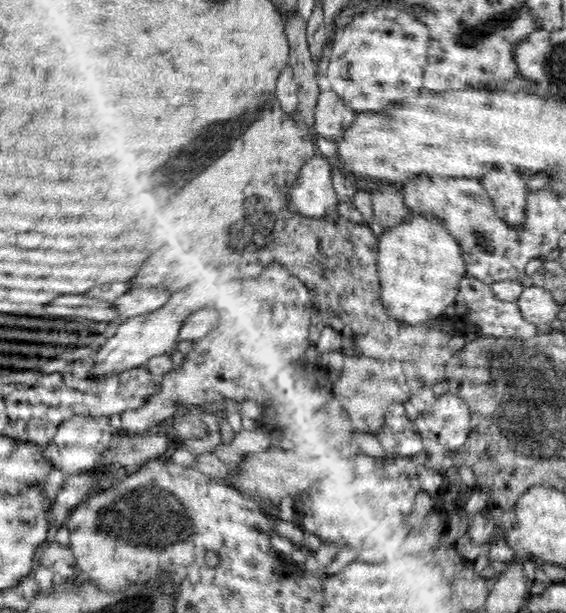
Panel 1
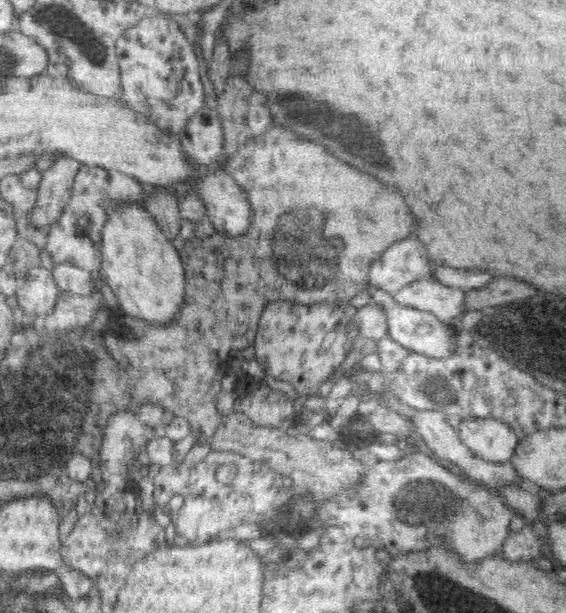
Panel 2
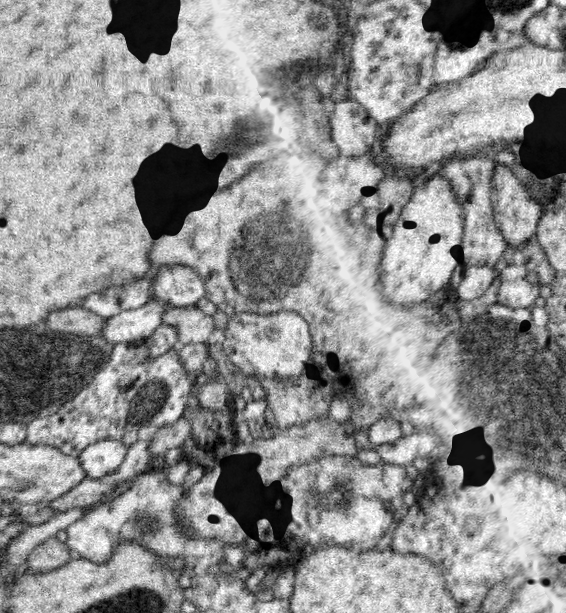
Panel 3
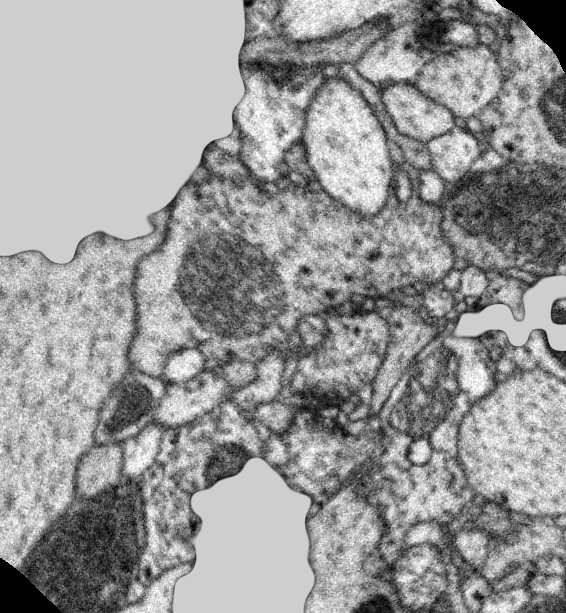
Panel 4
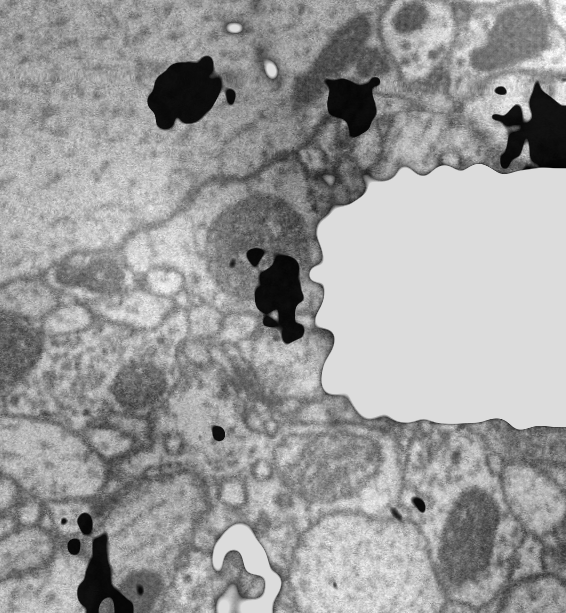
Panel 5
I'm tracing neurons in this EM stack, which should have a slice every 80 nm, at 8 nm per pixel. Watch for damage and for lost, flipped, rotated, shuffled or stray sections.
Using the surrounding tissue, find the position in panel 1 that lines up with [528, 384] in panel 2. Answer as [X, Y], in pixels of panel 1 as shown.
[40, 386]

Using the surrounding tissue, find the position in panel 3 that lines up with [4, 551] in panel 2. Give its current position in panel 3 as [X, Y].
[565, 537]

